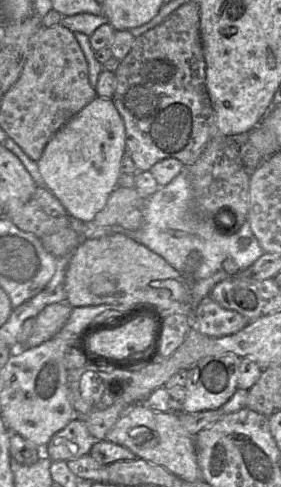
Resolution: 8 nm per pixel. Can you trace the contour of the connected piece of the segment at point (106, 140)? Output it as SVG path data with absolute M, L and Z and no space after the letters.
M96 96L50 138L37 164L47 189L61 202L68 214L83 222L91 222L118 187L120 164L125 152L126 130L122 117L112 99Z

